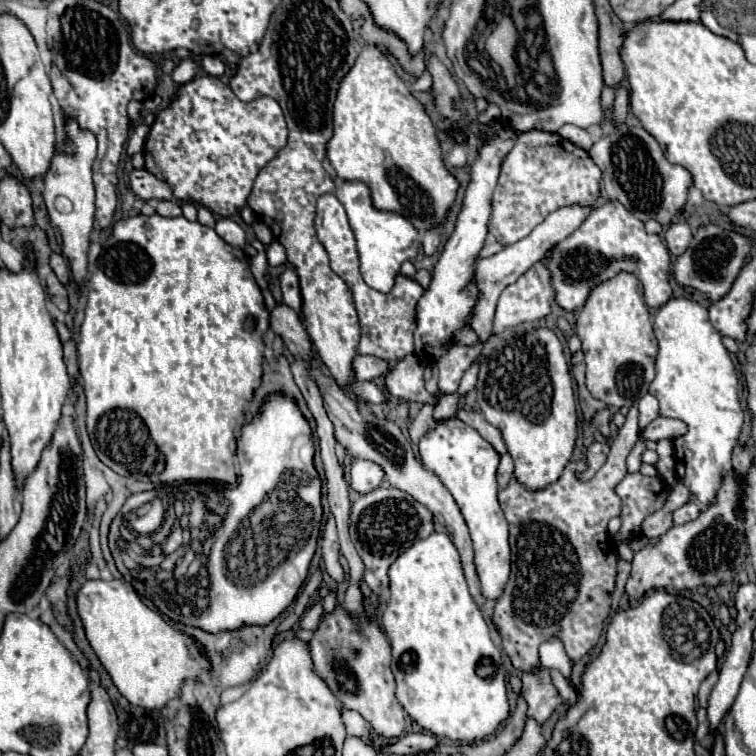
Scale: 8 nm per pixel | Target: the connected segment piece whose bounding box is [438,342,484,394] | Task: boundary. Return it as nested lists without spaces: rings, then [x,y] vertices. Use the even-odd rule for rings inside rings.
[[[476,342],[474,346],[452,346],[444,356],[438,358],[438,388],[442,394],[454,394],[458,390],[462,374],[480,356],[482,348],[482,342]]]

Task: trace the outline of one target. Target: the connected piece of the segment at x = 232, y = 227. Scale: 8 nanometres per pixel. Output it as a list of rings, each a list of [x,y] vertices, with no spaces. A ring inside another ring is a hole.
[[[220,218],[214,226],[214,230],[218,232],[218,236],[222,236],[230,246],[234,248],[244,248],[246,244],[246,234],[242,230],[242,226],[238,226],[238,222],[230,220],[230,218]]]

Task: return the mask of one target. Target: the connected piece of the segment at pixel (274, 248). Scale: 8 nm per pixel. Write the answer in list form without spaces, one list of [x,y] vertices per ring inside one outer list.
[[[274,240],[272,244],[266,246],[266,256],[268,256],[270,266],[278,266],[278,264],[286,262],[286,250],[282,248],[282,244],[278,240]]]

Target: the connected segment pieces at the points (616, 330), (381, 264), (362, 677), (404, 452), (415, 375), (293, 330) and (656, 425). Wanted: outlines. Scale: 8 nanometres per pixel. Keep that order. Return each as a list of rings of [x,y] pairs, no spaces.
[[[618,272],[614,278],[590,290],[576,318],[576,334],[582,342],[586,362],[586,388],[594,398],[608,406],[630,408],[648,394],[648,386],[654,380],[658,340],[652,332],[642,284],[634,274]]]
[[[338,182],[334,194],[344,204],[348,222],[356,236],[360,272],[364,276],[364,282],[378,292],[390,292],[390,288],[394,286],[394,276],[398,274],[402,262],[416,258],[420,250],[420,232],[412,226],[408,218],[400,216],[398,212],[374,208],[370,188],[364,182]]]
[[[368,600],[366,608],[370,608],[370,628],[366,628],[366,632],[354,632],[354,620],[342,612],[340,604],[332,614],[322,616],[314,638],[310,640],[314,668],[344,708],[356,710],[364,720],[370,722],[376,734],[384,738],[400,738],[404,732],[404,708],[394,694],[396,684],[390,670],[390,644],[386,634],[378,628],[374,620],[374,608]]]
[[[324,366],[318,368],[318,372],[314,372],[314,376],[318,376],[318,386],[320,386],[320,392],[324,396],[324,408],[326,408],[326,412],[328,412],[332,424],[334,424],[336,440],[340,444],[346,444],[348,454],[352,454],[354,458],[378,460],[378,464],[382,464],[382,468],[386,470],[386,480],[394,488],[400,488],[406,494],[414,496],[420,504],[424,504],[434,514],[434,518],[440,524],[446,526],[446,530],[450,532],[452,542],[456,544],[456,548],[458,548],[458,552],[462,556],[462,568],[464,568],[464,576],[466,576],[470,594],[472,594],[474,602],[478,604],[478,608],[484,610],[486,598],[480,592],[480,580],[478,580],[478,574],[476,574],[476,568],[474,568],[474,550],[472,550],[472,540],[470,540],[470,534],[468,534],[468,526],[466,526],[466,522],[464,522],[464,518],[460,514],[460,508],[454,504],[454,498],[450,496],[450,492],[446,492],[446,488],[438,480],[438,476],[424,470],[424,466],[414,458],[410,440],[402,434],[402,430],[394,422],[390,422],[388,418],[378,418],[374,414],[362,412],[356,406],[356,402],[350,396],[346,396],[346,392],[334,382],[334,378],[324,372]]]
[[[406,356],[402,362],[394,364],[386,374],[386,388],[388,394],[402,400],[414,400],[424,404],[438,404],[440,396],[430,394],[424,388],[422,372],[426,364],[418,356]]]
[[[286,304],[274,306],[274,310],[270,312],[270,328],[284,340],[286,348],[292,352],[294,358],[306,356],[306,352],[310,352],[312,348],[310,336],[304,324],[300,322],[298,314],[290,306]]]
[[[658,416],[656,420],[652,420],[648,424],[648,428],[644,430],[644,440],[662,440],[662,438],[668,438],[668,440],[674,440],[674,438],[680,438],[686,434],[686,424],[682,420],[672,420],[672,418],[664,418],[664,416]]]

